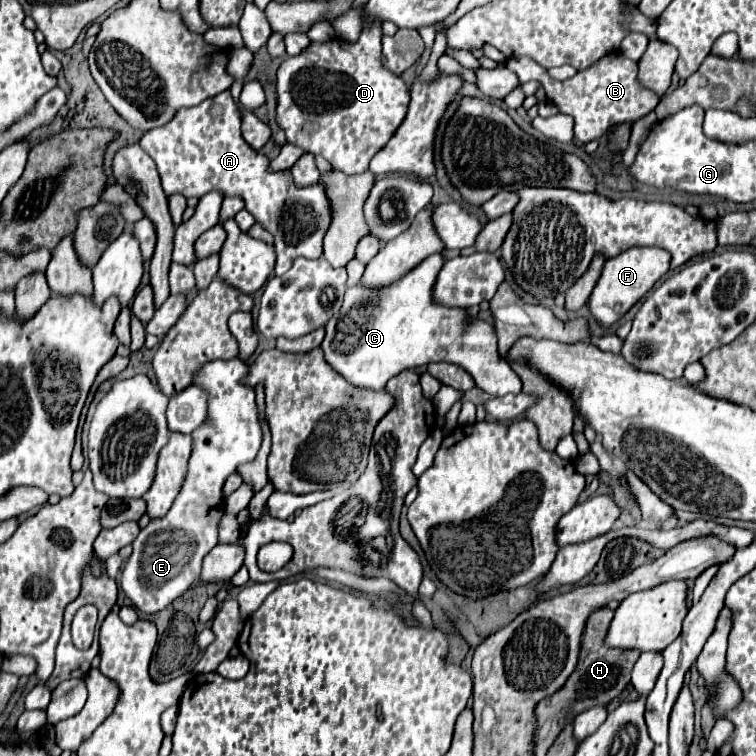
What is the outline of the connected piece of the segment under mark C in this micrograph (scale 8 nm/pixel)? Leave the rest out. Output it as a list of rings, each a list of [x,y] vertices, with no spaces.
[[[441,253],[431,255],[425,259],[425,263],[417,265],[417,269],[411,271],[409,277],[401,279],[401,283],[393,287],[385,287],[385,291],[365,291],[361,285],[349,287],[345,293],[343,307],[329,323],[325,325],[325,339],[321,343],[321,349],[325,353],[325,361],[345,377],[345,381],[353,383],[355,387],[361,389],[371,389],[371,391],[381,391],[385,389],[387,381],[399,375],[405,369],[415,369],[433,361],[441,361],[439,349],[445,349],[445,361],[461,365],[465,371],[469,371],[483,391],[487,391],[493,397],[505,397],[505,395],[519,395],[521,393],[521,379],[519,375],[499,359],[497,353],[497,337],[493,335],[493,327],[485,321],[471,319],[465,309],[447,309],[447,307],[437,307],[431,303],[431,287],[433,279],[437,277],[437,271],[441,269],[441,263],[445,259]]]

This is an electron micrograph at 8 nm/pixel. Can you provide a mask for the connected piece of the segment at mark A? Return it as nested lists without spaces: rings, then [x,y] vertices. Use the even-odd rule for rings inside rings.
[[[225,89],[215,97],[205,99],[197,107],[179,109],[173,119],[161,127],[145,131],[139,139],[143,151],[155,161],[157,171],[163,181],[163,191],[167,195],[181,193],[183,197],[203,197],[209,191],[221,191],[225,197],[241,197],[245,201],[245,209],[275,237],[275,275],[283,275],[289,271],[295,257],[317,259],[323,255],[323,237],[331,225],[331,201],[327,197],[327,189],[323,183],[313,183],[307,187],[295,185],[291,171],[271,171],[271,161],[267,155],[255,151],[241,135],[241,111],[233,101],[231,93]]]

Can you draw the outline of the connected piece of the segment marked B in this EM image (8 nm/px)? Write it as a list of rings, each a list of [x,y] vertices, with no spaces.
[[[619,51],[599,59],[595,67],[579,71],[567,81],[553,81],[547,75],[539,79],[545,87],[547,97],[559,107],[561,113],[567,113],[575,119],[575,139],[579,143],[589,143],[599,139],[611,125],[635,123],[655,109],[659,97],[643,87],[637,87],[637,65],[625,59]]]

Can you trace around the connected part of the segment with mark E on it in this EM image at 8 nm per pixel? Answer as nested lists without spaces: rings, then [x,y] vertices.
[[[239,357],[209,361],[193,375],[193,385],[207,393],[207,417],[191,433],[193,453],[181,491],[161,519],[151,519],[133,541],[133,553],[123,569],[121,589],[133,607],[157,613],[181,597],[201,575],[201,559],[219,543],[219,523],[225,513],[223,485],[239,465],[251,463],[261,447],[263,431],[255,403],[255,387],[245,383],[249,365]]]

